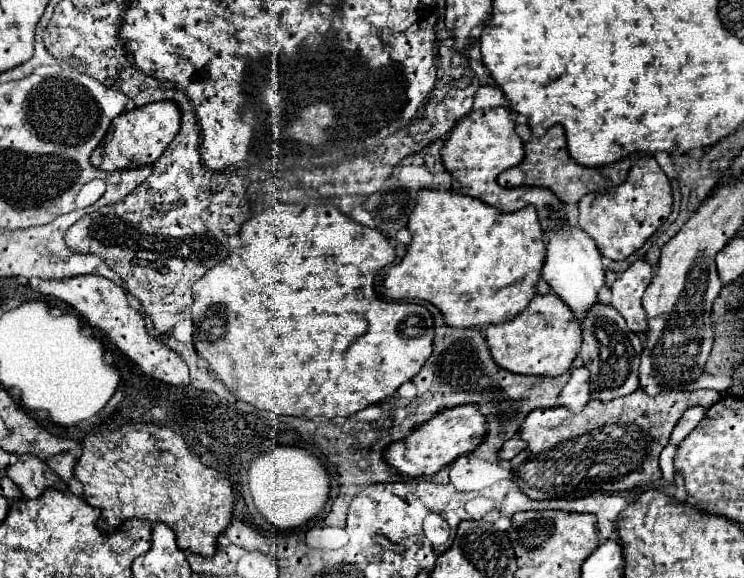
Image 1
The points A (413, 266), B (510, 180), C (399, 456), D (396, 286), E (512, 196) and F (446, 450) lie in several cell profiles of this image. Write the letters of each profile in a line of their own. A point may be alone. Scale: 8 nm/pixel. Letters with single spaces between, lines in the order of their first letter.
A D
B
C F
E

